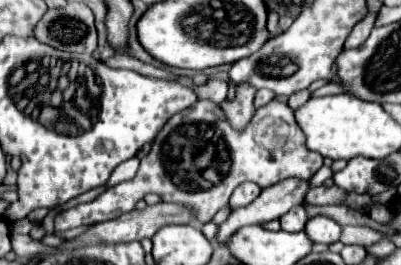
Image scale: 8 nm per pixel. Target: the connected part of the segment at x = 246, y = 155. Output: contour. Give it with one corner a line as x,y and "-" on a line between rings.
200,99
194,107
174,115
164,125
164,129
154,139
150,153
142,159
138,173
130,181
122,181
122,183
110,187
108,191
104,191
102,195
98,195
90,203
82,203
82,205
76,205
72,209
58,213
54,225
56,225
56,231
66,231
66,229
88,225
88,223
100,223
100,221
116,219
122,213
132,211
136,207
136,203
140,199
144,199
144,195
148,195
148,193
156,193
162,197
162,201
168,201
168,203
182,203
182,205
194,207
198,213
198,221
206,223
214,217
214,213
218,209
228,205
232,191
240,183
252,181
252,183
258,183
260,189
266,189
266,187
276,185
278,181
288,179
288,177
310,179
322,165
324,165
324,157
320,153
304,149
302,131
294,119
294,111
284,101
270,101
268,105
256,109
254,119
244,129
244,133
236,133
232,127
228,127
226,117
216,103

